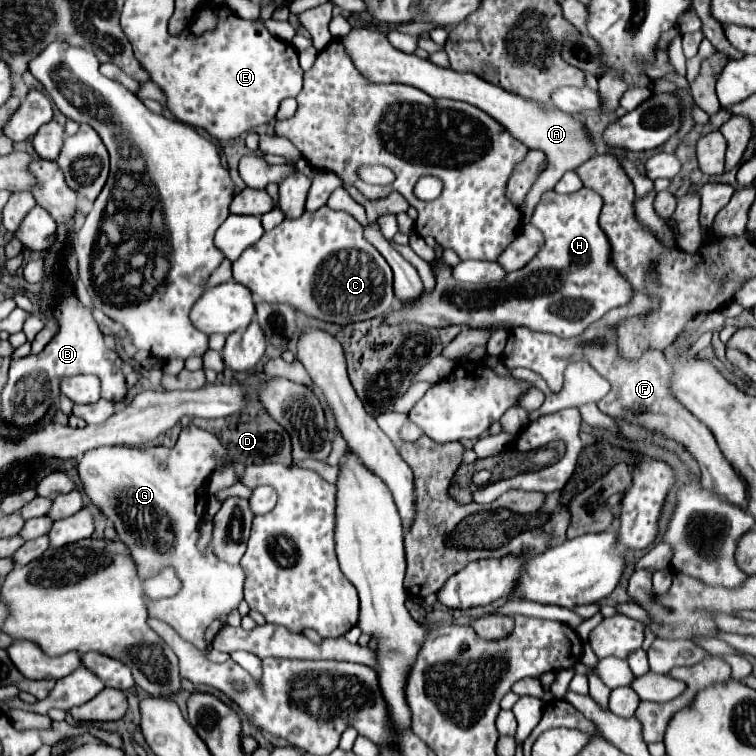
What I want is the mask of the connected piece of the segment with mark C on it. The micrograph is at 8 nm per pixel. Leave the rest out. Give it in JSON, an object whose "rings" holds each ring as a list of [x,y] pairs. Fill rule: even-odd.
{"rings":[[[321,207],[315,213],[305,211],[299,219],[283,221],[273,231],[267,231],[259,243],[245,249],[233,263],[233,279],[251,289],[255,301],[285,303],[321,321],[339,325],[381,317],[391,309],[395,297],[393,271],[383,255],[365,239],[363,227],[349,213],[329,207]]]}

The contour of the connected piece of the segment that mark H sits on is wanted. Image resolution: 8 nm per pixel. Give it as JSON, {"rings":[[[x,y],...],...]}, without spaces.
{"rings":[[[587,187],[569,195],[561,195],[553,189],[545,191],[531,217],[531,225],[543,231],[545,245],[535,261],[527,263],[521,271],[509,273],[509,283],[459,285],[451,275],[453,269],[445,265],[443,259],[433,259],[433,291],[425,289],[407,305],[393,307],[383,323],[397,325],[407,321],[437,329],[447,325],[503,325],[507,329],[525,325],[559,337],[577,337],[587,325],[615,307],[627,305],[633,297],[633,287],[615,269],[611,261],[611,243],[597,223],[601,205],[601,195]]]}

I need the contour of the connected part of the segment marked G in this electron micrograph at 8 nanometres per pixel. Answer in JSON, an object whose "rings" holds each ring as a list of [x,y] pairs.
{"rings":[[[191,423],[189,427],[183,427],[183,429],[181,429],[181,435],[179,435],[175,447],[171,447],[171,449],[169,449],[169,447],[163,447],[163,445],[161,445],[161,447],[119,447],[119,445],[115,445],[115,447],[107,447],[107,451],[89,451],[89,453],[85,453],[85,455],[79,459],[79,463],[77,463],[77,475],[79,475],[79,479],[81,479],[83,493],[85,493],[85,495],[91,499],[91,503],[107,517],[107,521],[117,529],[119,539],[125,543],[125,547],[129,549],[129,555],[131,555],[133,563],[137,565],[137,575],[143,577],[143,579],[149,579],[149,577],[159,575],[161,569],[171,567],[171,569],[175,569],[175,573],[177,573],[177,577],[179,577],[179,581],[181,581],[181,589],[179,589],[177,595],[173,595],[173,597],[163,597],[163,599],[157,599],[157,601],[151,601],[151,599],[147,601],[149,617],[155,617],[155,619],[165,621],[165,623],[171,625],[185,641],[189,641],[191,645],[195,645],[195,647],[201,649],[201,651],[207,651],[207,649],[211,647],[211,641],[215,639],[215,635],[219,633],[219,629],[225,625],[225,619],[227,619],[229,611],[235,609],[235,607],[239,605],[239,601],[243,599],[243,581],[245,581],[243,569],[241,569],[239,565],[227,565],[227,563],[219,561],[219,559],[211,553],[211,547],[209,547],[207,553],[203,553],[203,555],[197,551],[199,523],[201,523],[203,509],[205,509],[205,501],[203,501],[203,497],[199,497],[199,491],[201,491],[205,479],[215,471],[215,455],[225,457],[225,459],[231,459],[231,457],[227,455],[227,451],[223,449],[223,445],[219,443],[217,437],[213,437],[211,433],[207,433],[207,431],[203,431],[203,429],[199,429],[199,427],[195,427],[195,425]]]}

